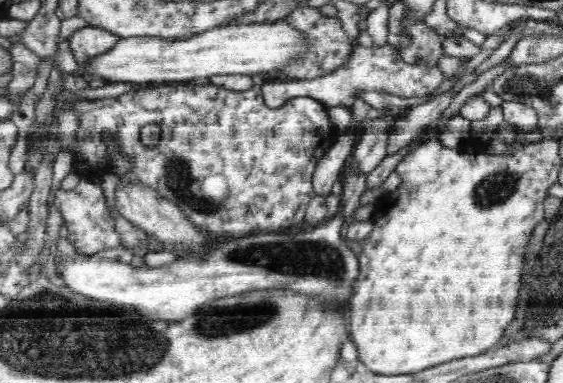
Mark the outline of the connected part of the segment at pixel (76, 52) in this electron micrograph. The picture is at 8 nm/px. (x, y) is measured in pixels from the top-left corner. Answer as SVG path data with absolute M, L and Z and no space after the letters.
M85 26L78 29L68 38L68 46L76 60L83 60L85 55L94 55L112 47L119 37L99 27Z

